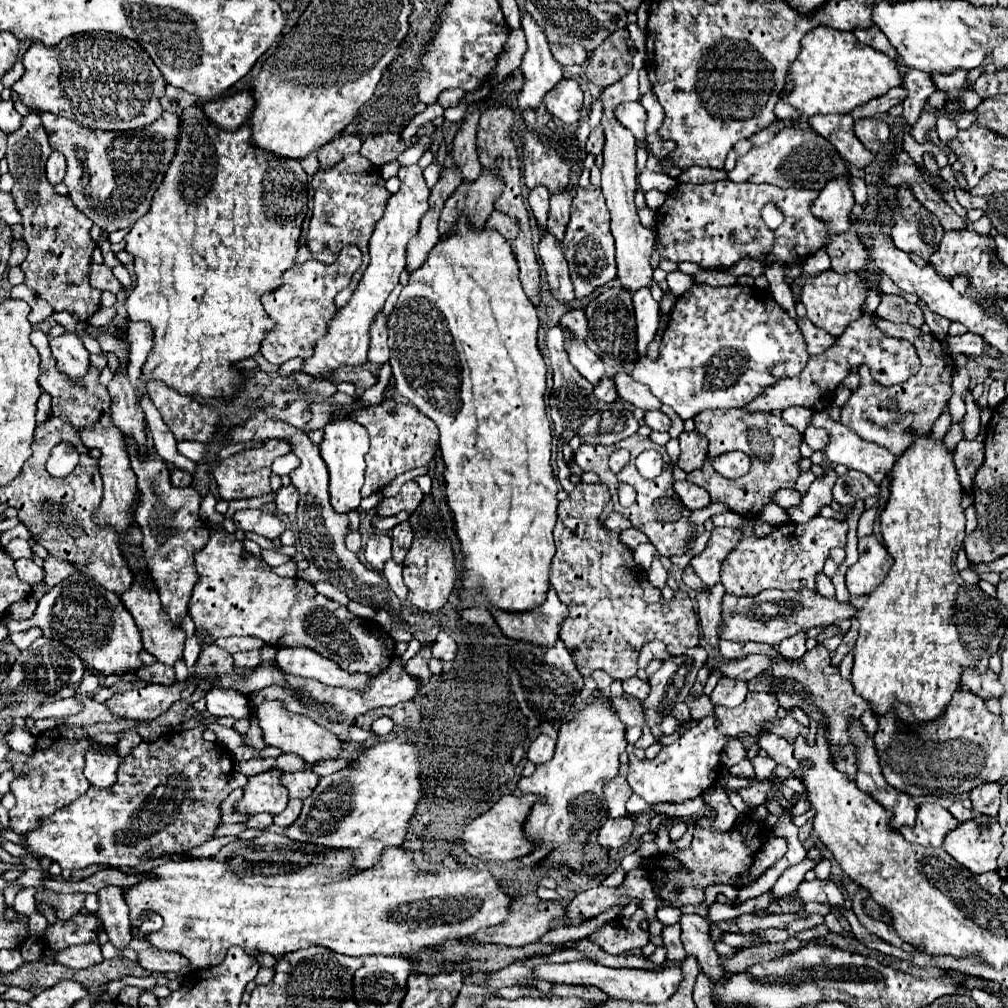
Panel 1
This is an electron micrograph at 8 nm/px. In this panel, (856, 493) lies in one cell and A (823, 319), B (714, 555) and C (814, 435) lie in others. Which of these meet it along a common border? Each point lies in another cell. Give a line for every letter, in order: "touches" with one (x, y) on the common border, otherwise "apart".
A: apart
B: apart
C: apart

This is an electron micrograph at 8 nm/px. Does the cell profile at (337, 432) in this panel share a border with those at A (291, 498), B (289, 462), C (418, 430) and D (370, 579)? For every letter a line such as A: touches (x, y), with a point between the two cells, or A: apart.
A: apart
B: apart
C: touches (366, 452)
D: touches (328, 483)

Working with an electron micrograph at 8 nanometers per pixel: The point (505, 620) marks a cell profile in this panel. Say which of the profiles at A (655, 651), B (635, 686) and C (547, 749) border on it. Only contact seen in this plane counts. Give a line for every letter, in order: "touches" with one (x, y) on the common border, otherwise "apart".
A: apart
B: apart
C: apart

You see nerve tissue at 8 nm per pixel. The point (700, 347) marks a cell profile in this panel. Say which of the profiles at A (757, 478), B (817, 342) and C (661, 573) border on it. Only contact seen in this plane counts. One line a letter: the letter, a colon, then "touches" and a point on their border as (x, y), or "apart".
A: touches (731, 408)
B: touches (803, 338)
C: apart

